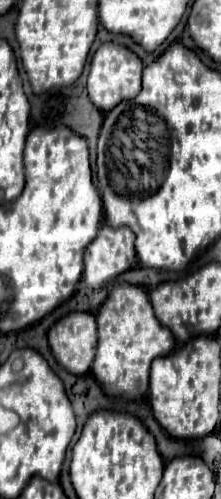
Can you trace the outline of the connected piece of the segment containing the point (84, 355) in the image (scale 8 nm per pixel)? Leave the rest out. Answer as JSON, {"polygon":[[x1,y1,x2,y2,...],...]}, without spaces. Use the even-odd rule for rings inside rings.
{"polygon":[[71,312,49,330,49,346,55,360,71,374,81,376,95,356,95,318,87,312]]}

